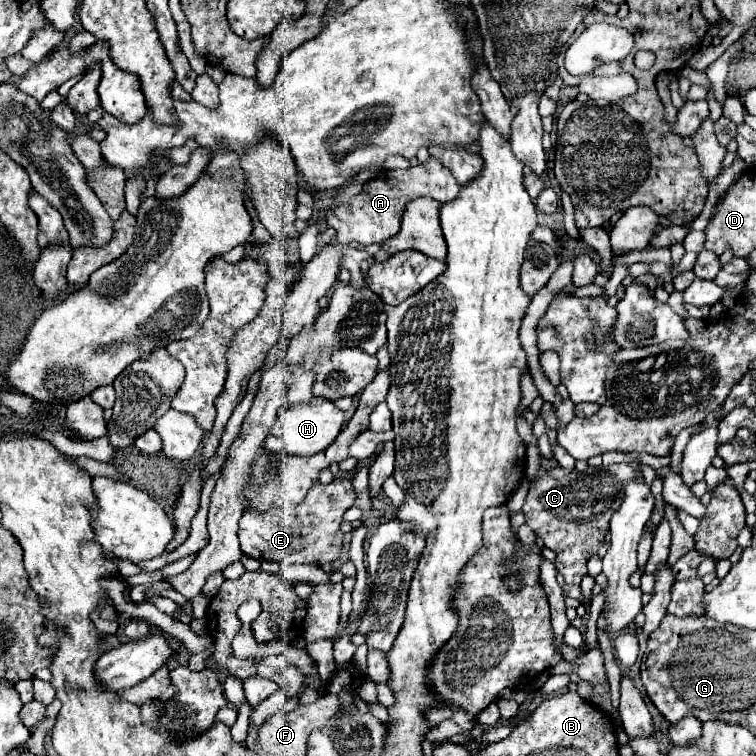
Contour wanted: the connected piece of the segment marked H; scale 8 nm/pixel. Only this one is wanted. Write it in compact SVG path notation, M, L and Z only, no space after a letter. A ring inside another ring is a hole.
M312 397L306 403L298 403L298 405L280 409L272 435L282 441L288 455L308 457L314 453L322 453L322 449L326 449L326 445L330 445L330 441L334 441L334 437L338 437L342 427L344 427L344 413L332 401Z

